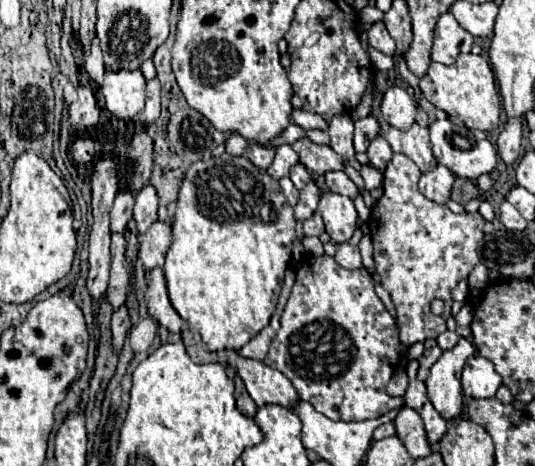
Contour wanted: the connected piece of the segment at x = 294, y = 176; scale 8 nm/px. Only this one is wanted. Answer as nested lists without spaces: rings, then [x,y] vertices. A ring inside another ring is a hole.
[[[298,163],[298,165],[292,167],[292,171],[290,171],[290,179],[292,179],[292,183],[296,185],[296,189],[304,189],[304,185],[312,181],[308,169],[306,169],[302,163]]]

